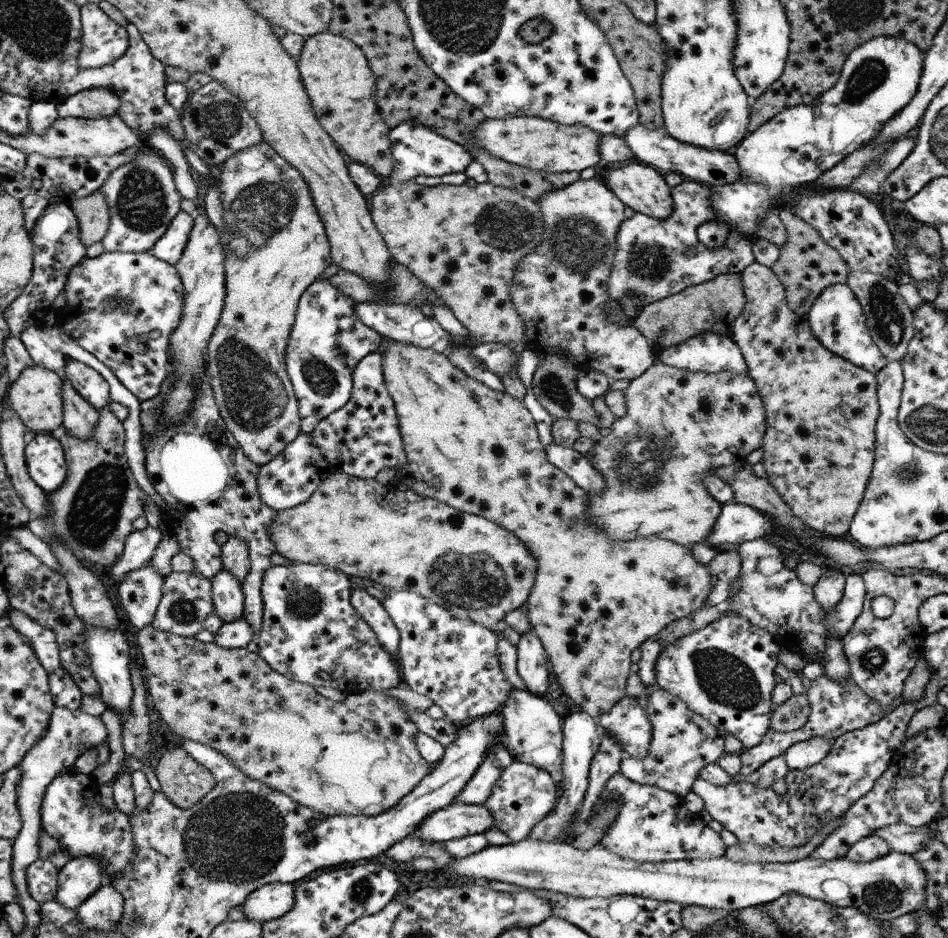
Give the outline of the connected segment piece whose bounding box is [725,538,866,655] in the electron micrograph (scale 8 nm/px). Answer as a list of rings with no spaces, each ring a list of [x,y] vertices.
[[[766,538],[744,541],[738,548],[738,553],[741,558],[740,590],[726,601],[725,606],[748,619],[756,628],[771,632],[785,648],[793,648],[803,655],[815,651],[824,654],[826,638],[840,636],[843,639],[863,610],[866,598],[863,575],[846,575],[842,600],[836,604],[835,610],[824,612],[824,608],[820,608],[813,596],[813,587],[802,584],[795,569],[781,566],[784,555]]]

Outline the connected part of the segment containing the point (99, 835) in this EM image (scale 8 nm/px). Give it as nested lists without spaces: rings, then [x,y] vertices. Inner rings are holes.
[[[75,769],[60,773],[44,793],[40,807],[41,825],[54,840],[68,848],[72,859],[82,856],[98,858],[104,866],[104,882],[111,883],[118,872],[132,872],[132,864],[136,862],[135,833],[132,832],[130,817],[118,809],[112,812],[104,810],[102,814],[102,806],[98,802],[92,806],[90,800],[86,800],[84,806],[84,788],[92,792],[95,785],[96,779],[92,774],[85,775]]]

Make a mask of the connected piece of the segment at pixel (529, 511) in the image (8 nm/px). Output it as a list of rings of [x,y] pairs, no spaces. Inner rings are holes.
[[[392,340],[386,341],[380,352],[384,356],[384,382],[386,382],[386,388],[392,396],[392,400],[395,401],[396,414],[398,414],[398,422],[400,422],[400,436],[402,436],[406,454],[406,464],[397,468],[397,486],[413,490],[420,496],[436,498],[436,500],[445,502],[457,511],[483,516],[504,530],[512,532],[518,540],[522,540],[522,544],[530,550],[530,554],[534,556],[536,566],[538,566],[536,568],[535,586],[532,586],[530,596],[526,600],[528,620],[534,634],[538,636],[538,640],[544,645],[544,650],[548,654],[548,660],[552,663],[552,670],[556,674],[558,683],[564,694],[573,700],[576,706],[581,708],[582,712],[586,712],[590,718],[597,719],[602,714],[610,712],[612,706],[616,706],[627,695],[625,692],[627,678],[630,676],[630,668],[632,668],[630,654],[643,642],[652,639],[671,622],[680,620],[700,609],[706,598],[710,596],[714,584],[712,584],[713,577],[708,566],[700,564],[694,558],[689,546],[682,546],[654,535],[646,538],[634,538],[634,540],[626,542],[626,540],[614,540],[608,534],[601,533],[590,522],[590,516],[588,516],[589,492],[578,486],[560,468],[556,468],[548,462],[548,456],[546,456],[546,450],[544,450],[545,446],[538,440],[536,422],[524,406],[523,401],[507,394],[506,391],[496,392],[496,390],[488,388],[484,382],[468,376],[463,370],[453,366],[445,353],[434,352],[434,350]],[[568,518],[572,518],[577,524],[572,528],[566,526]]]

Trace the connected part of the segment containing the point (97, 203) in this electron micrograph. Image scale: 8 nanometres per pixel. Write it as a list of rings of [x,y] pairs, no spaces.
[[[98,189],[80,200],[73,202],[72,208],[79,218],[80,240],[84,246],[100,242],[111,226],[111,210],[102,190]]]

